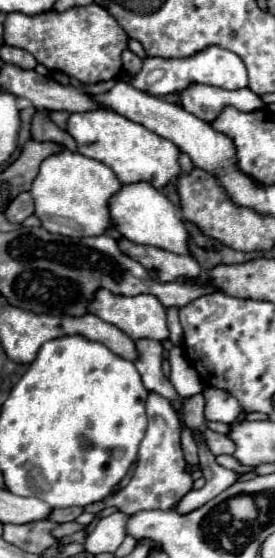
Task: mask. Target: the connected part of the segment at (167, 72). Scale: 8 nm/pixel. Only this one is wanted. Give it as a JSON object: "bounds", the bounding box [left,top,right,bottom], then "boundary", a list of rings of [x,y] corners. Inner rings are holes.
{"bounds":[133,47,247,95],"boundary":[[[207,47],[203,51],[199,51],[197,55],[189,57],[189,59],[161,59],[161,57],[145,57],[143,59],[143,69],[141,73],[135,77],[133,85],[141,91],[147,91],[151,95],[167,95],[167,93],[181,93],[191,81],[195,83],[207,83],[213,87],[221,87],[227,91],[235,91],[235,89],[243,89],[247,87],[247,69],[241,61],[239,55],[223,49],[223,47]],[[155,69],[161,69],[163,75],[159,81],[155,83],[147,83],[147,75]]]}

